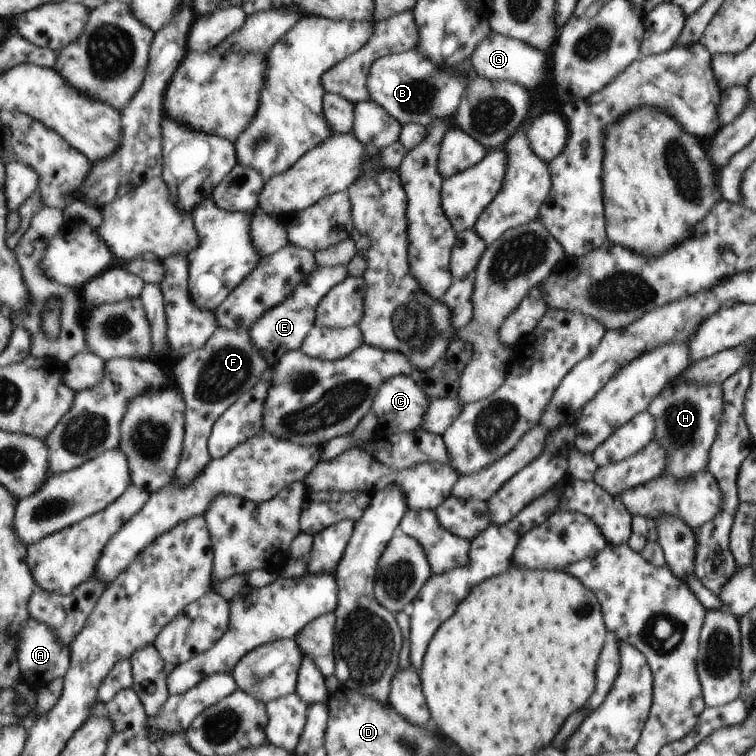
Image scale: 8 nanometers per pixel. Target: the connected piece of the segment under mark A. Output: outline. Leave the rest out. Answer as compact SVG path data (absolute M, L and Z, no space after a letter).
M33 618L24 624L20 632L17 656L22 668L23 680L34 687L46 686L55 679L64 678L72 663L72 653L61 644L54 629Z

